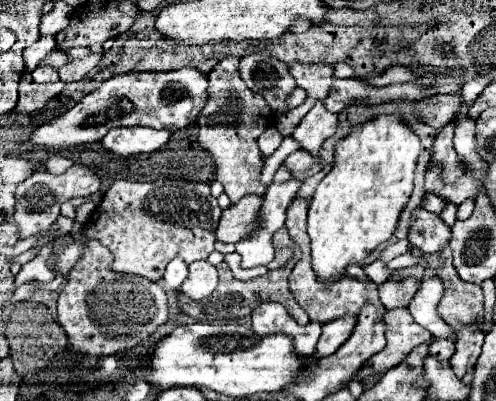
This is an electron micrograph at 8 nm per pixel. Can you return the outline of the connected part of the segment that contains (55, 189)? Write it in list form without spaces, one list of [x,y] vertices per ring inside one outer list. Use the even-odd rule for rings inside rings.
[[[72,166],[60,176],[52,176],[48,172],[36,172],[28,176],[28,180],[16,186],[16,224],[20,230],[20,238],[36,236],[52,226],[52,222],[60,216],[60,206],[74,196],[90,196],[100,188],[100,178],[86,166]]]

